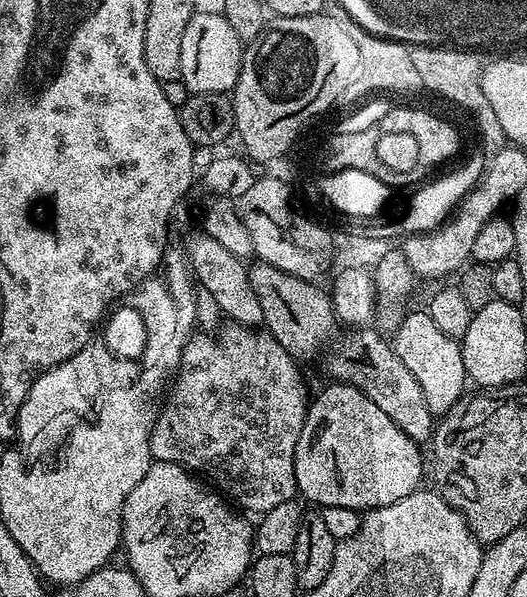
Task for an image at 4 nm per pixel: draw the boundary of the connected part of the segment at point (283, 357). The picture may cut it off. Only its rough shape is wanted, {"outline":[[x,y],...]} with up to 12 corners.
{"outline":[[269,332],[191,337],[151,456],[261,516],[308,405]]}

